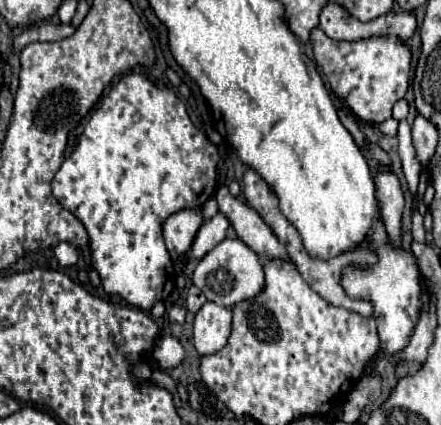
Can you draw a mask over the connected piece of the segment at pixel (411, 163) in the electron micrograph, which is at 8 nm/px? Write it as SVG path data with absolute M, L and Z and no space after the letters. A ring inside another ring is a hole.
M407 120L399 122L399 158L403 164L403 172L409 184L409 192L411 196L415 196L417 192L417 182L419 182L419 160L411 142L411 126L407 124Z

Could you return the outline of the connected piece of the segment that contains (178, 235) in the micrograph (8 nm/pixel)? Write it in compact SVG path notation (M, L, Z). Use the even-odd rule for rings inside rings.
M179 210L163 222L163 238L171 258L179 258L189 250L203 218L199 210Z

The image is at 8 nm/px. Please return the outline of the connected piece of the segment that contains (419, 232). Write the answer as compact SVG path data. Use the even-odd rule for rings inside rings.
M413 210L411 212L411 232L413 232L413 238L417 242L425 242L425 228L423 228L423 216L419 210Z

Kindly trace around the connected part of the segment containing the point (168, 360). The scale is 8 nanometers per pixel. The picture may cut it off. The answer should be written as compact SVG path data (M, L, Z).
M164 334L156 341L151 354L153 354L153 358L157 360L159 366L165 370L165 368L175 368L183 362L185 348L181 346L177 338Z

